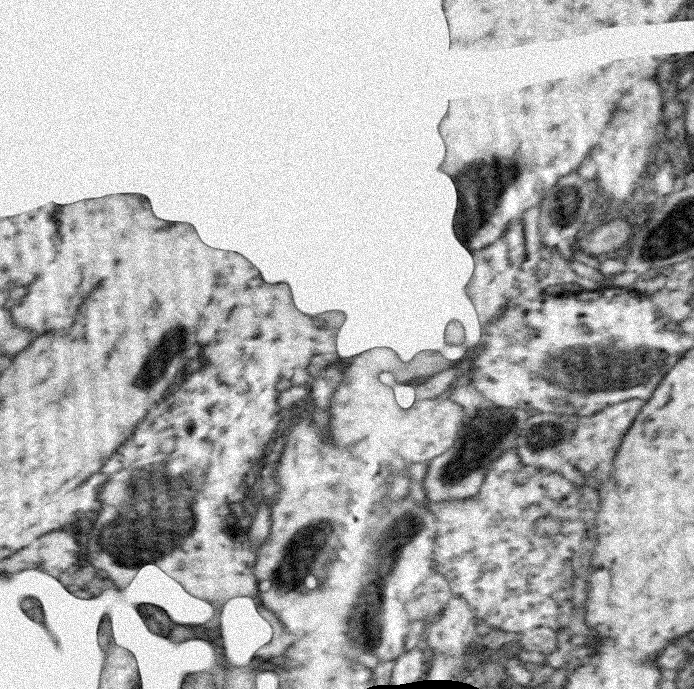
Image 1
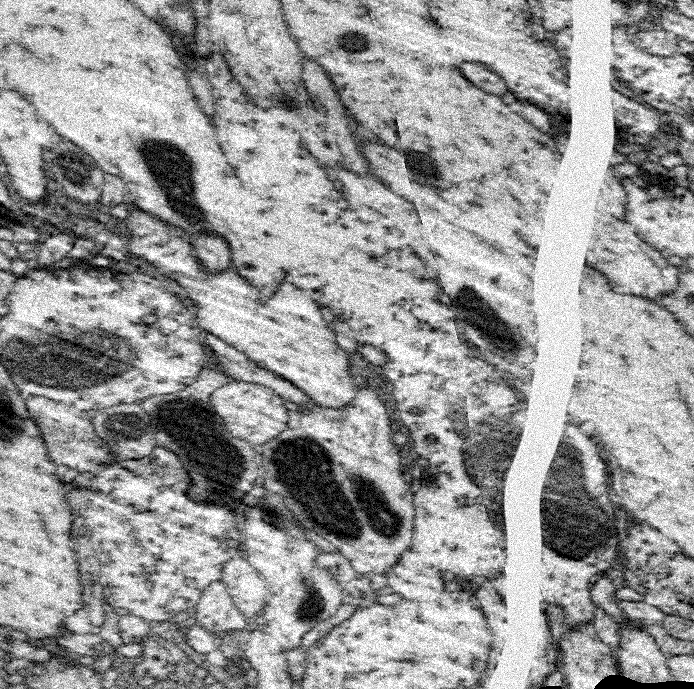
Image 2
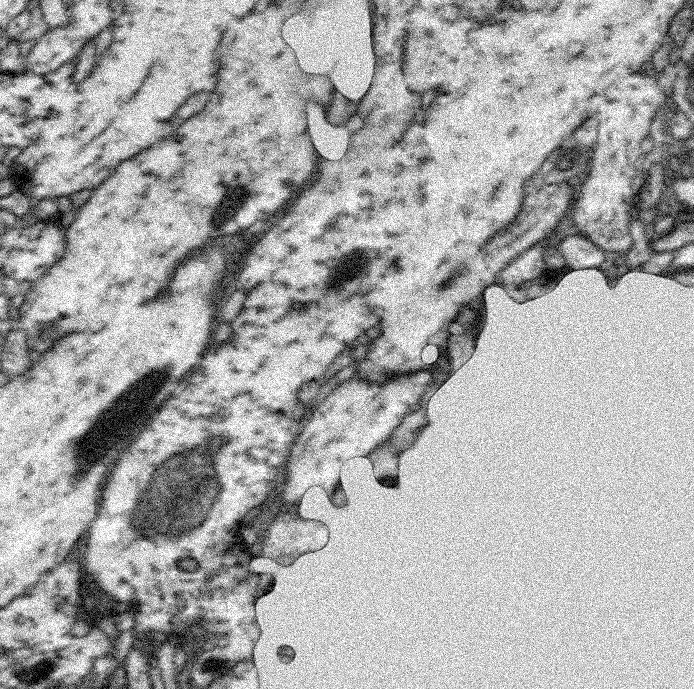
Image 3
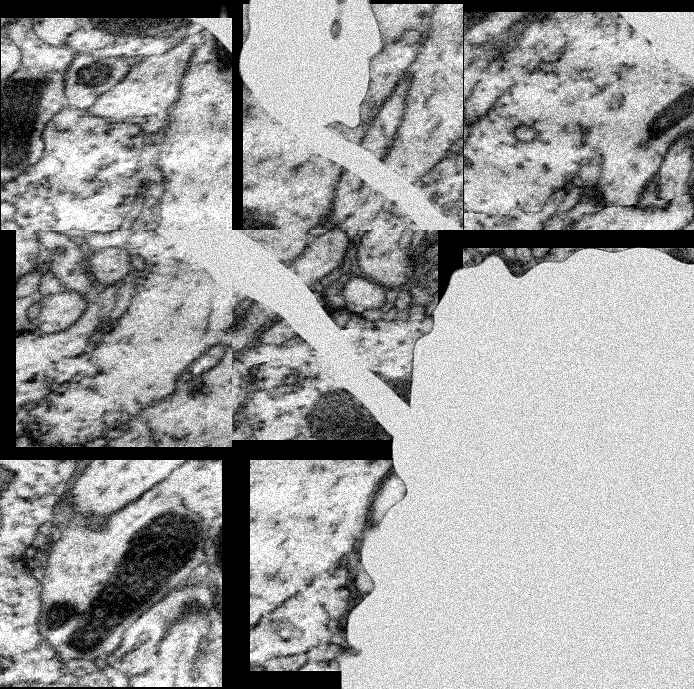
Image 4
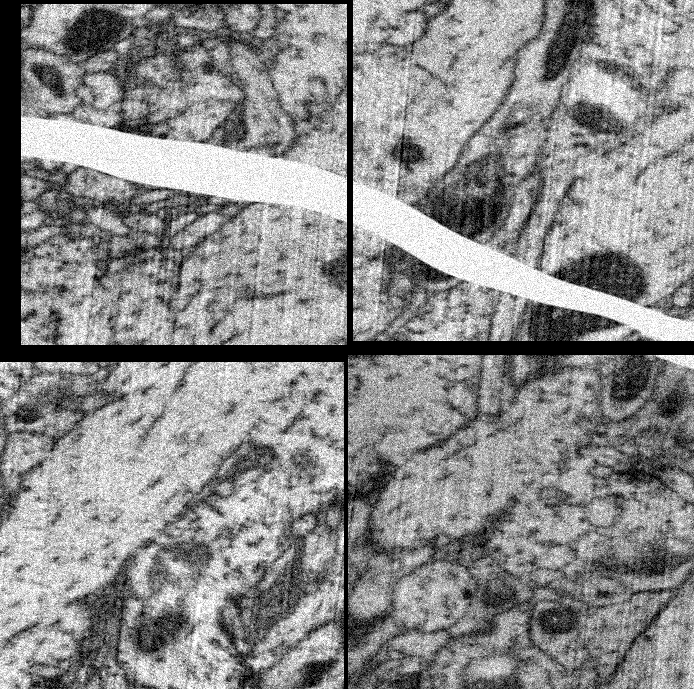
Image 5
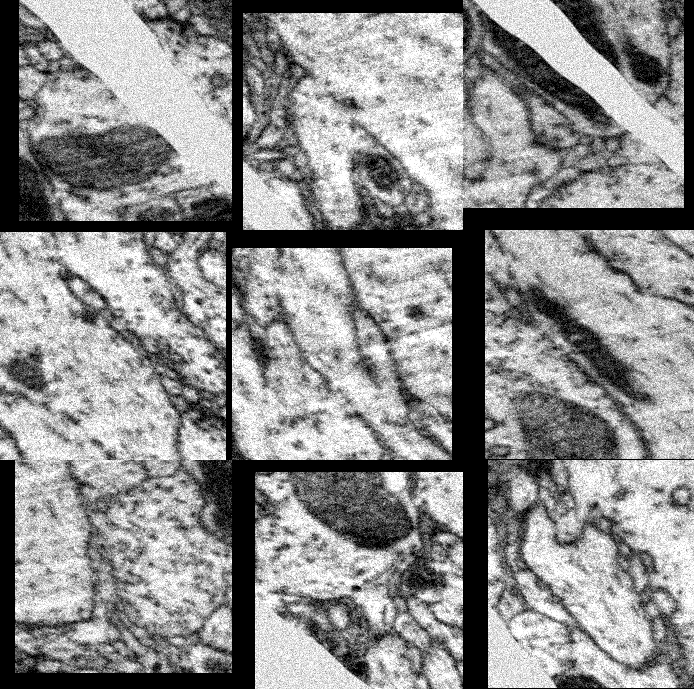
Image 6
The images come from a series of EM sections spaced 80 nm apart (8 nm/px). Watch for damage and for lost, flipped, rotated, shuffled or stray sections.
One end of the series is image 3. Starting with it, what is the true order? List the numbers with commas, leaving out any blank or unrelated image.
3, 4, 6, 2, 1, 5

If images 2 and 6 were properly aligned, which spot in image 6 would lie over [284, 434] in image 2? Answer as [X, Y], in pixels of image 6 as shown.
[574, 673]

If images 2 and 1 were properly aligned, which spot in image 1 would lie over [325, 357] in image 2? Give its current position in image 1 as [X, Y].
[349, 399]

